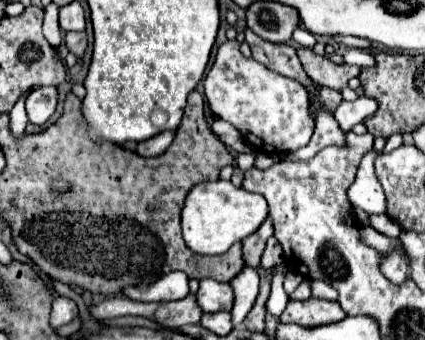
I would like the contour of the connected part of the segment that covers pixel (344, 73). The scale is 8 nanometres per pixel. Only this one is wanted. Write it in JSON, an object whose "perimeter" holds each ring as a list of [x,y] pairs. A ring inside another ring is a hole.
{"perimeter":[[[297,48],[297,56],[311,80],[315,80],[319,86],[329,86],[335,90],[343,90],[347,86],[347,80],[359,76],[361,70],[349,64],[335,64],[329,58],[315,54],[311,48]]]}

